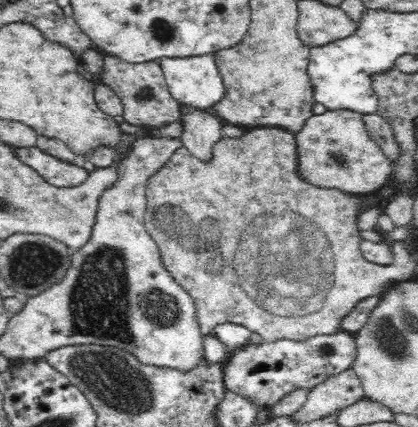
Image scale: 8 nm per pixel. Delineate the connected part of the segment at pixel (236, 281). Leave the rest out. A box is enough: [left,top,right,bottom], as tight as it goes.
[145,128,396,342]

